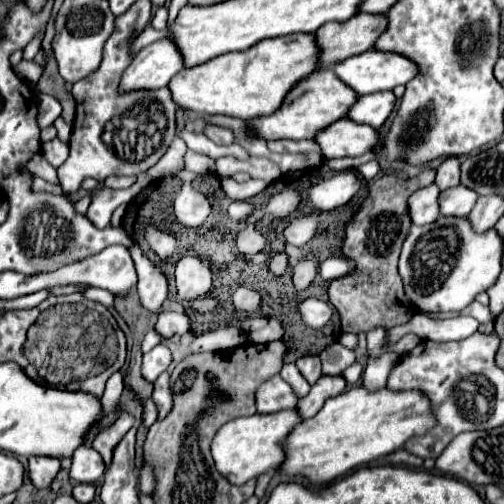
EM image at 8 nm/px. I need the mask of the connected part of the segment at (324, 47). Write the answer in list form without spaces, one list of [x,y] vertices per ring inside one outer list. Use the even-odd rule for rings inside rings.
[[[359,13],[343,23],[329,23],[317,29],[317,43],[321,43],[321,65],[331,67],[333,63],[345,61],[347,57],[365,53],[375,47],[381,33],[385,33],[387,17]]]

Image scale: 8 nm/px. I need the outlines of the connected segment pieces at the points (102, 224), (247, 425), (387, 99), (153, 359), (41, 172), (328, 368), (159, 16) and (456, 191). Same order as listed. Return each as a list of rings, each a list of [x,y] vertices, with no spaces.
[[[143,173],[143,175],[139,175],[139,179],[137,179],[129,189],[121,189],[121,191],[109,191],[109,189],[105,189],[105,191],[103,191],[103,187],[101,187],[99,191],[93,193],[93,203],[91,203],[89,211],[87,211],[89,221],[91,221],[95,227],[105,229],[105,227],[109,225],[109,221],[111,221],[113,211],[115,211],[121,203],[131,201],[133,197],[137,197],[147,185],[149,185],[149,177]]]
[[[293,407],[289,411],[271,415],[255,413],[251,417],[241,417],[225,423],[211,443],[211,453],[217,461],[217,469],[221,469],[221,473],[225,473],[233,485],[241,485],[253,477],[259,477],[261,473],[275,471],[285,461],[285,439],[301,421],[303,419],[297,407]]]
[[[379,91],[379,93],[371,93],[371,95],[361,95],[357,105],[353,105],[349,119],[379,129],[393,113],[395,101],[397,99],[395,99],[393,91]]]
[[[159,343],[157,347],[153,347],[149,353],[143,355],[143,365],[141,365],[141,375],[153,383],[161,373],[165,373],[171,365],[173,357],[171,357],[171,351],[165,343]]]
[[[37,153],[29,163],[27,163],[27,169],[35,175],[35,177],[43,177],[51,183],[57,183],[57,173],[55,169],[45,161],[45,157],[41,153]]]
[[[333,343],[321,351],[323,375],[341,375],[349,365],[355,363],[355,353],[341,343]]]
[[[159,7],[151,19],[151,25],[157,29],[157,31],[163,31],[167,27],[167,7]]]
[[[457,185],[451,189],[445,189],[441,193],[441,215],[455,215],[455,217],[465,217],[471,213],[471,209],[475,207],[479,195],[465,187],[465,185]]]

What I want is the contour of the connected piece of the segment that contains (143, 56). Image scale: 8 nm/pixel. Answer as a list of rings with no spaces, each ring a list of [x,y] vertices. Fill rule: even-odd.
[[[163,37],[143,47],[121,79],[121,91],[159,89],[183,71],[183,55],[171,37]]]

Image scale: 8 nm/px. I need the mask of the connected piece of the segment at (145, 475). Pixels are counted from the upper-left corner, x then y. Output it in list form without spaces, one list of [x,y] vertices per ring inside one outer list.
[[[147,465],[141,469],[141,481],[139,481],[139,487],[141,487],[141,491],[147,493],[147,495],[151,495],[151,491],[153,491],[153,487],[155,487],[155,479],[153,479],[151,469],[149,469]]]

